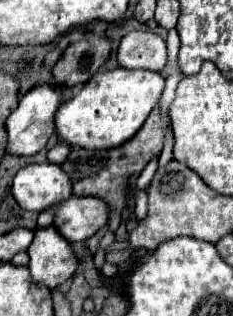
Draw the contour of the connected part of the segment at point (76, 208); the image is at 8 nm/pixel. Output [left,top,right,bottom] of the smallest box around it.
[54,196,110,242]

